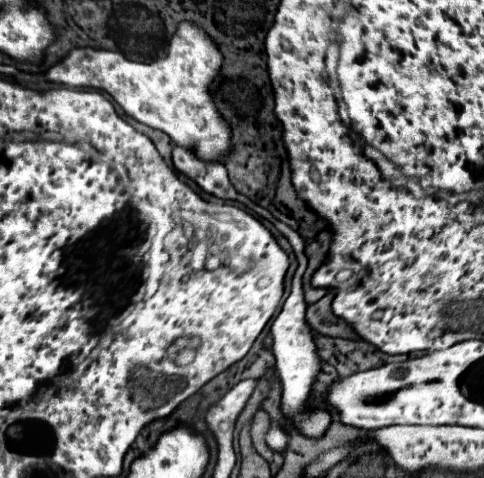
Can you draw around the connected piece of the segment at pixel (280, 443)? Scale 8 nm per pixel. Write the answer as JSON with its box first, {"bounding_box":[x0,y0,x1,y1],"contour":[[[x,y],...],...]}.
{"bounding_box":[266,426,288,452],"contour":[[[272,426],[272,428],[268,430],[268,434],[266,434],[266,444],[268,444],[272,450],[276,450],[276,452],[284,452],[288,440],[286,440],[286,436],[282,434],[280,426]]]}

